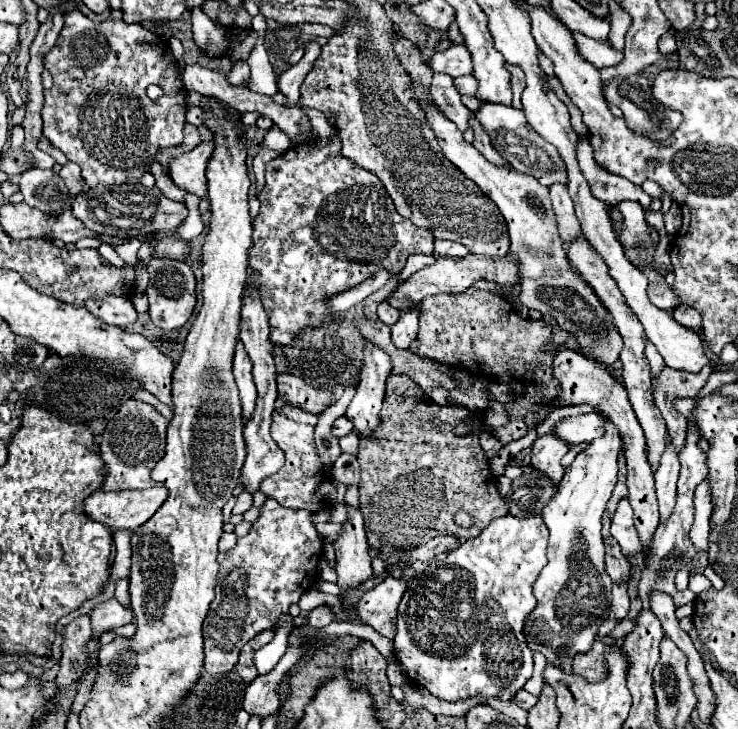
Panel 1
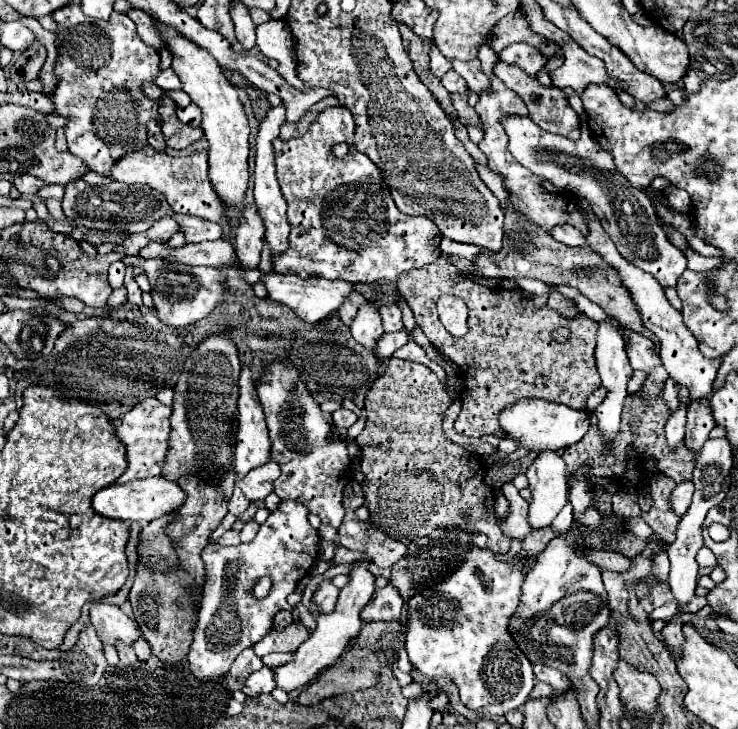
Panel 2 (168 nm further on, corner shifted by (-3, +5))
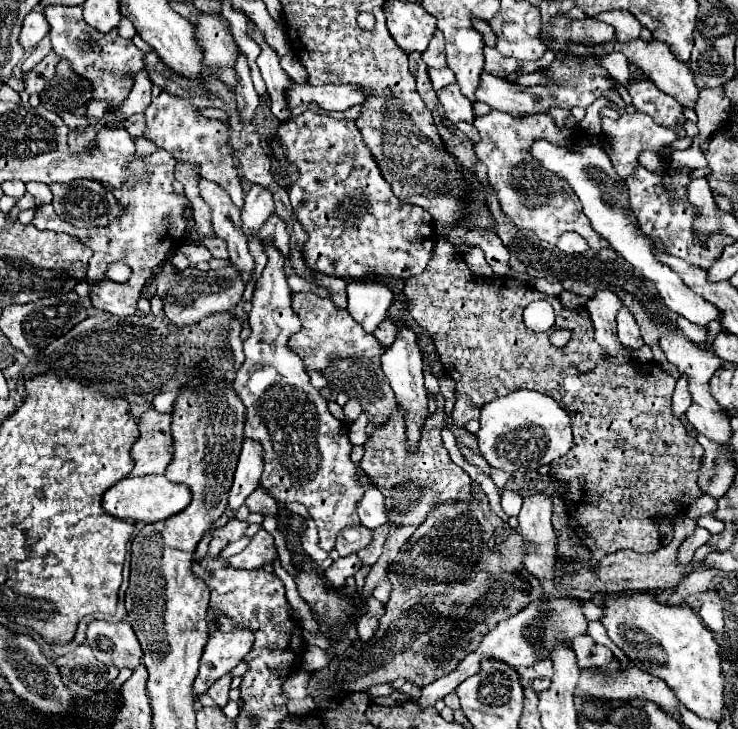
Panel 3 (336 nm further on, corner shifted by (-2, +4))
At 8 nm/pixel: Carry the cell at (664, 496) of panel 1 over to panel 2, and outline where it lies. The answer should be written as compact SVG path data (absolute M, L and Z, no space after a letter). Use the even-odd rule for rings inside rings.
M686 406L678 408L666 422L666 440L672 450L684 440L684 426L686 426Z

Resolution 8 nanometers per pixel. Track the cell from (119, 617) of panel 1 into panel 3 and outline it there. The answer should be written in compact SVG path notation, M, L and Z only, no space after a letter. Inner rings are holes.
M91 621L87 625L87 645L93 649L97 661L115 665L117 669L135 669L141 665L141 645L129 623Z

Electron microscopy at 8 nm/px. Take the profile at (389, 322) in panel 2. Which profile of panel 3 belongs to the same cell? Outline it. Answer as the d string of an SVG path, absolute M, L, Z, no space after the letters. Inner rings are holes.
M385 319L377 329L375 329L375 333L373 333L375 337L377 337L377 341L381 343L381 347L385 347L385 349L389 349L391 347L391 343L395 341L395 337L397 337L397 327L389 321L389 319Z

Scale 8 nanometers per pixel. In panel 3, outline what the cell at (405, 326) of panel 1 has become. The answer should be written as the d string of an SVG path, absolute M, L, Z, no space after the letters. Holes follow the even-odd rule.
M291 293L293 311L301 319L301 331L289 337L289 347L303 359L307 371L325 371L327 365L339 357L379 357L383 355L383 347L379 341L361 329L359 323L349 315L347 309L337 309L331 299L321 299L311 293Z

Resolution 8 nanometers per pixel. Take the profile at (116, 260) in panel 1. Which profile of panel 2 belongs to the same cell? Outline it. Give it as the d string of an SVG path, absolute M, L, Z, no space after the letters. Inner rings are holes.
M131 265L126 268L124 284L127 289L128 302L138 306L142 305L142 291L133 277L133 266Z

